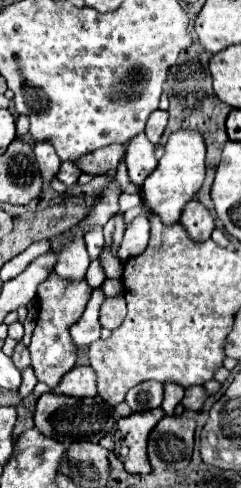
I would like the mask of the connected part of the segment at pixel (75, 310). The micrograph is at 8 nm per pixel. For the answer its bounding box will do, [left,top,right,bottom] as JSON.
[28,270,92,390]

